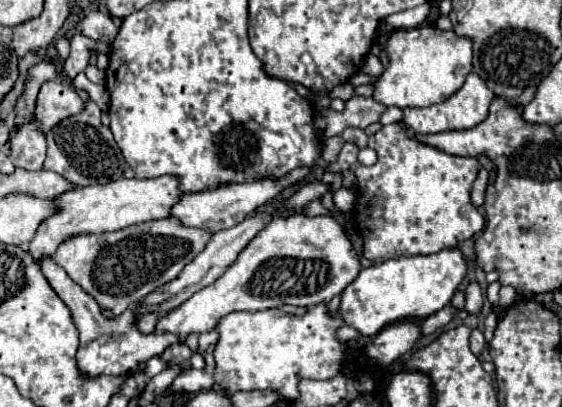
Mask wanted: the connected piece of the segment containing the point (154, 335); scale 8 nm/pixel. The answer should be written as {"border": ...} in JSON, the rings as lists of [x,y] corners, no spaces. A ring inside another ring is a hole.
{"border":[[[43,256],[39,266],[41,266],[45,278],[49,280],[51,288],[57,292],[57,296],[71,308],[75,326],[79,328],[79,336],[81,336],[81,346],[79,346],[79,352],[77,352],[77,364],[89,376],[99,376],[99,374],[127,376],[127,374],[133,374],[139,362],[163,354],[173,344],[183,344],[171,332],[149,332],[149,334],[141,332],[137,322],[135,322],[135,316],[129,308],[121,316],[117,316],[113,320],[107,320],[101,314],[101,308],[95,302],[95,298],[89,296],[79,284],[75,284],[67,276],[67,272],[51,256]]]}

